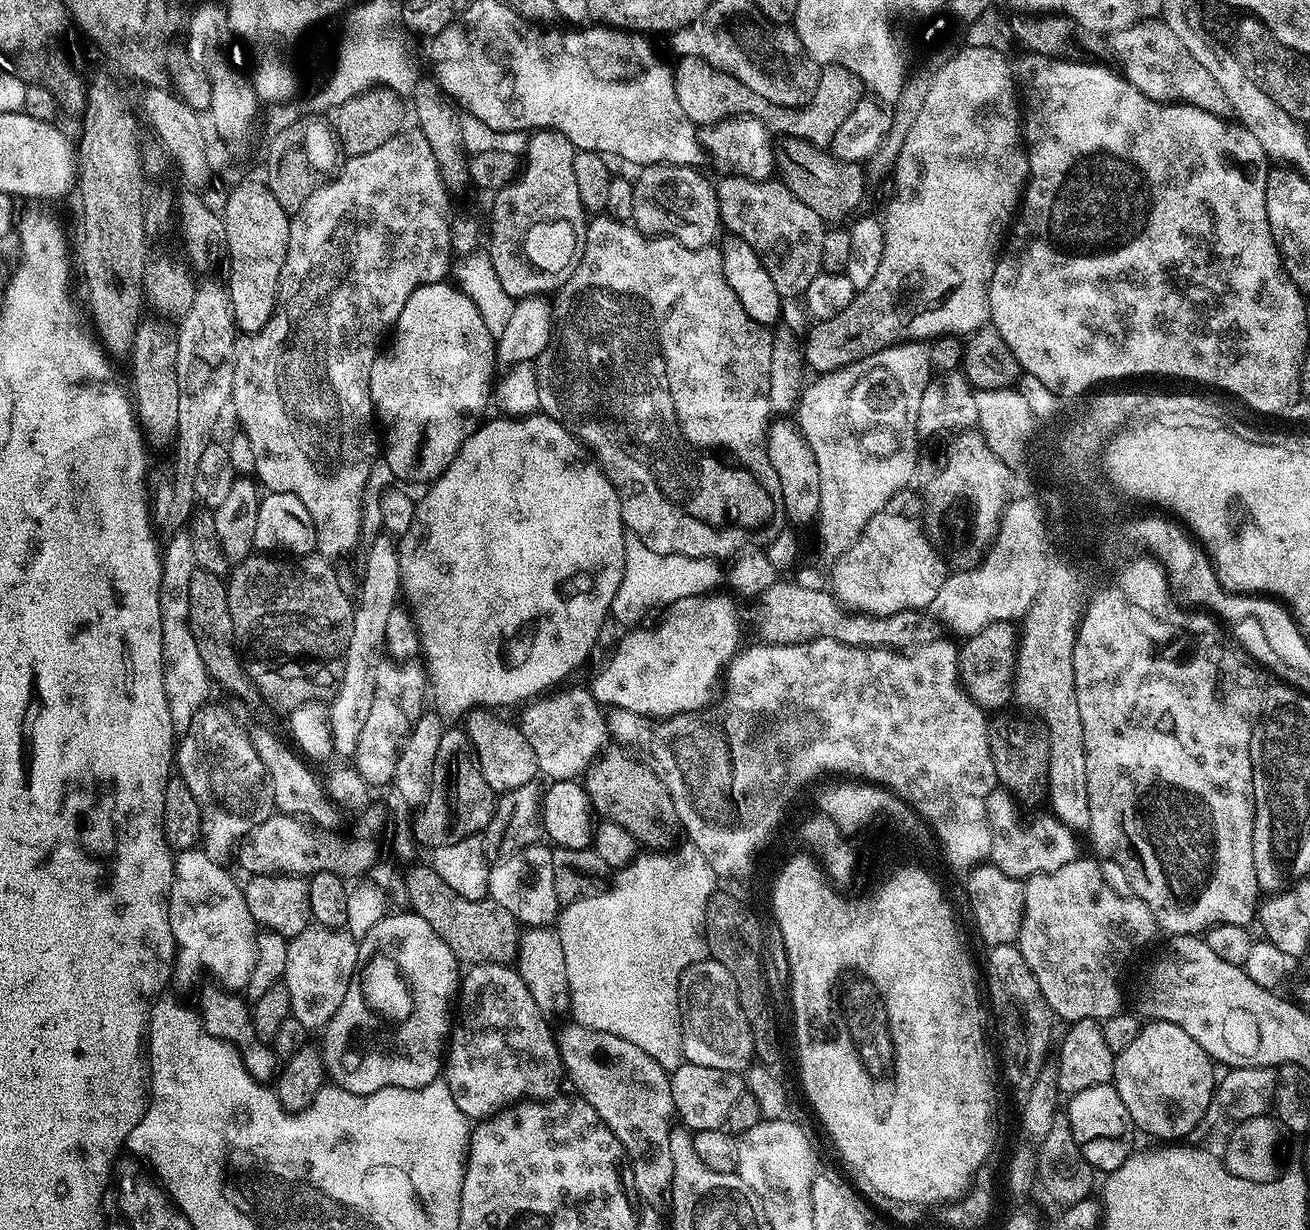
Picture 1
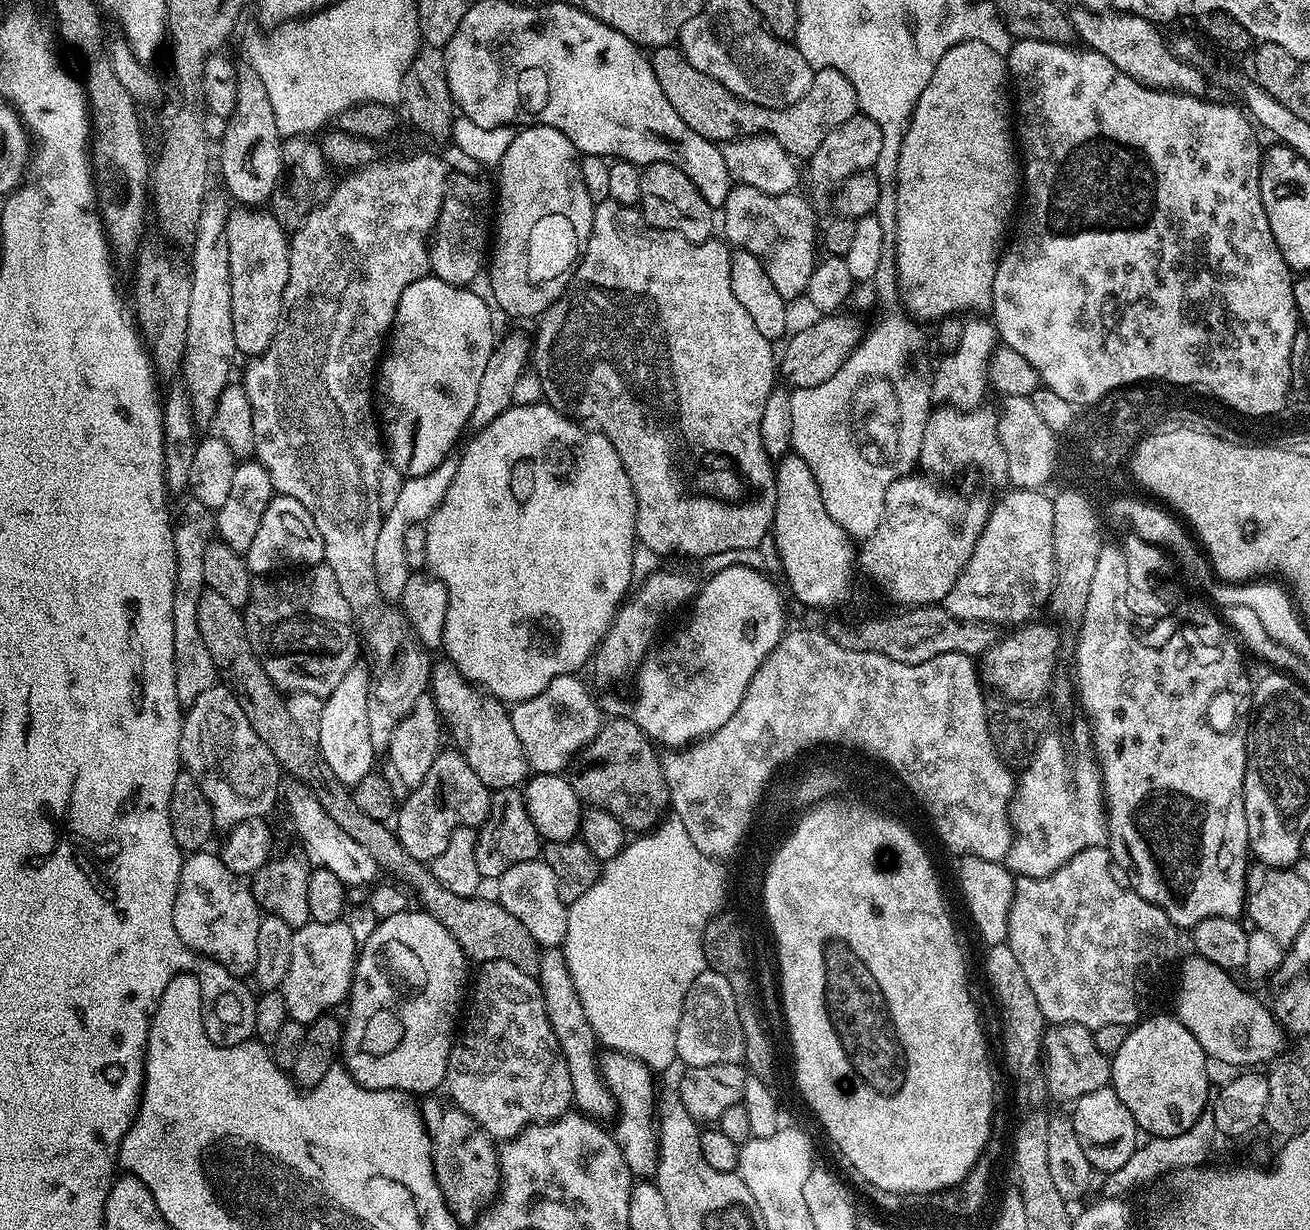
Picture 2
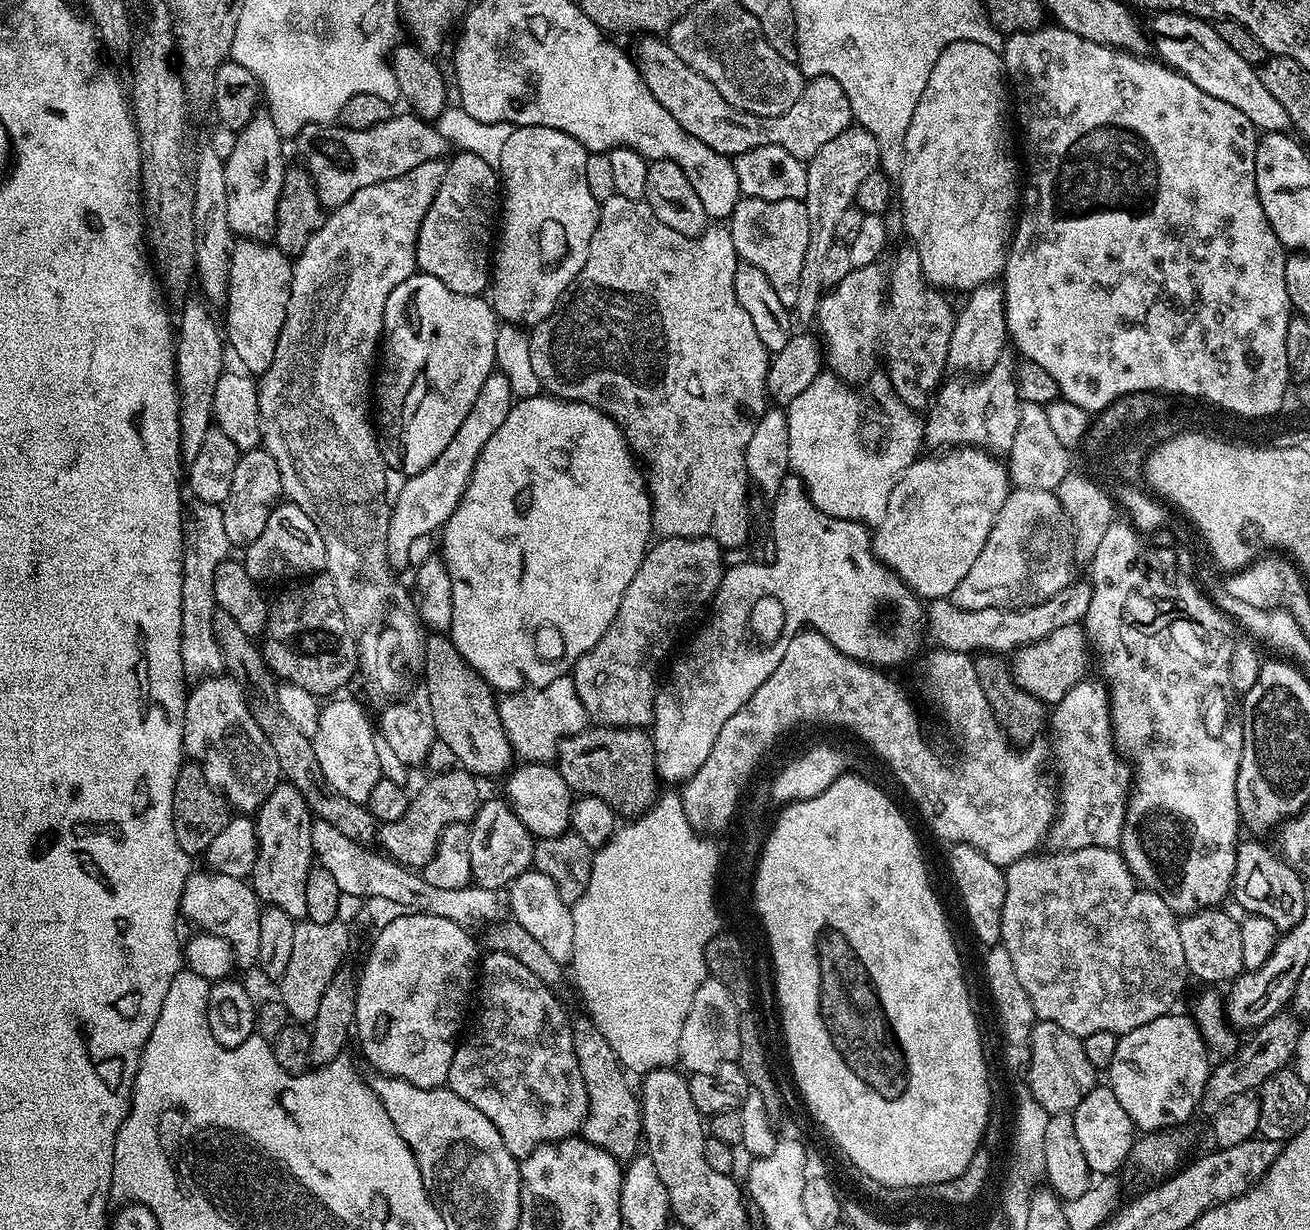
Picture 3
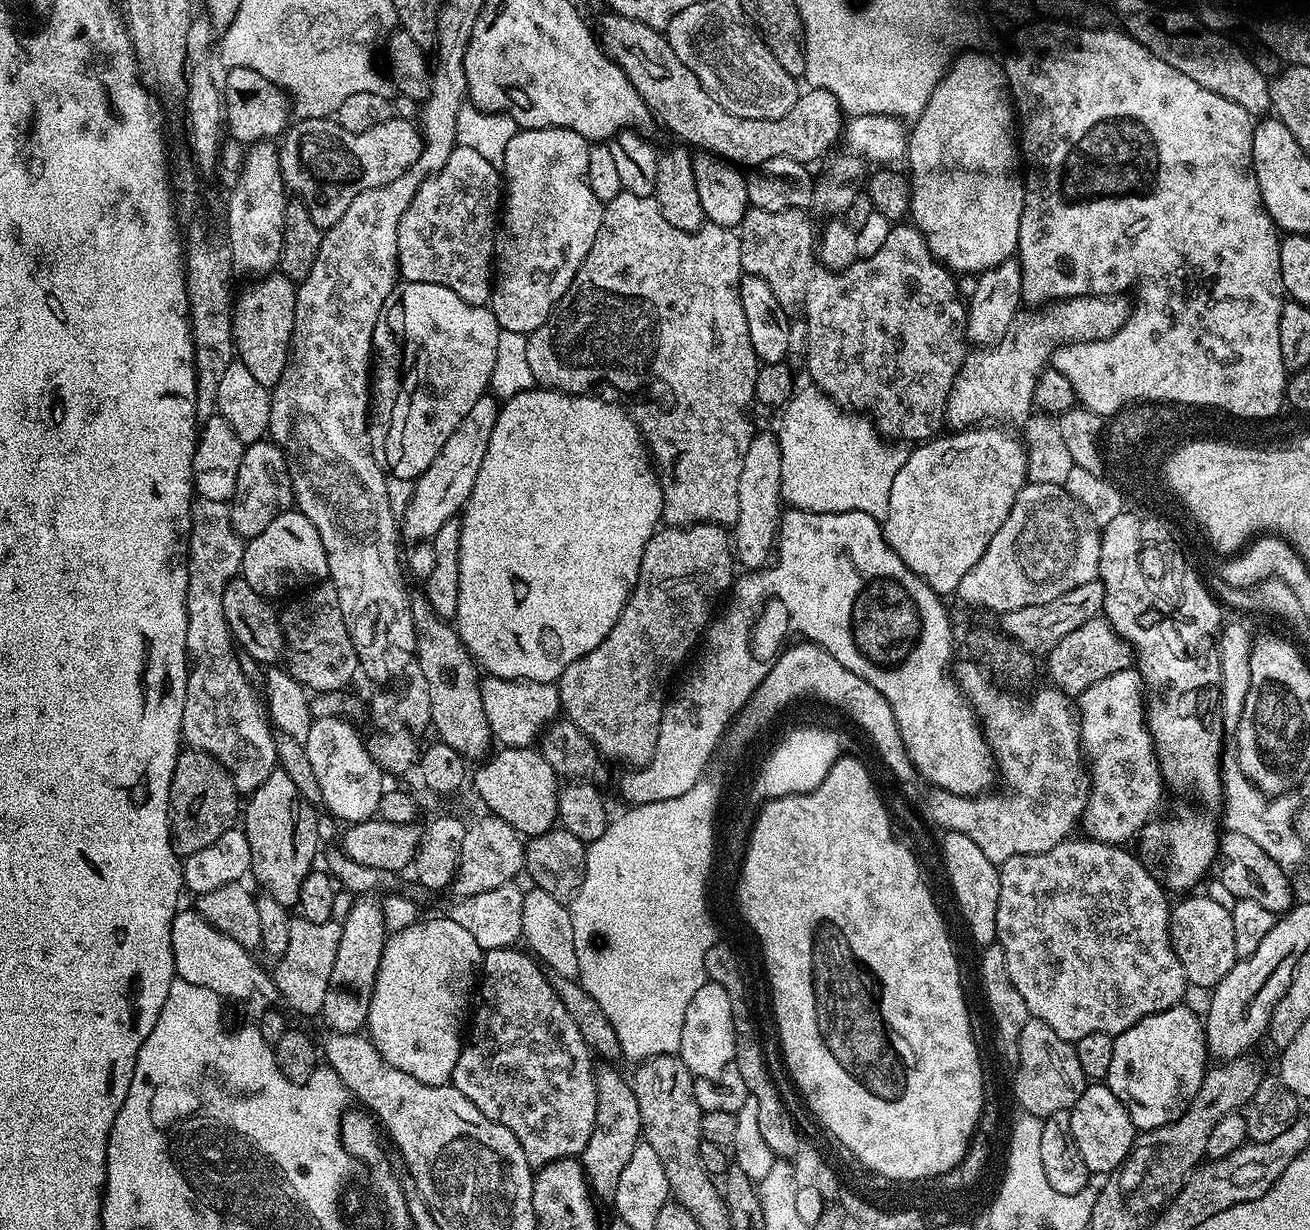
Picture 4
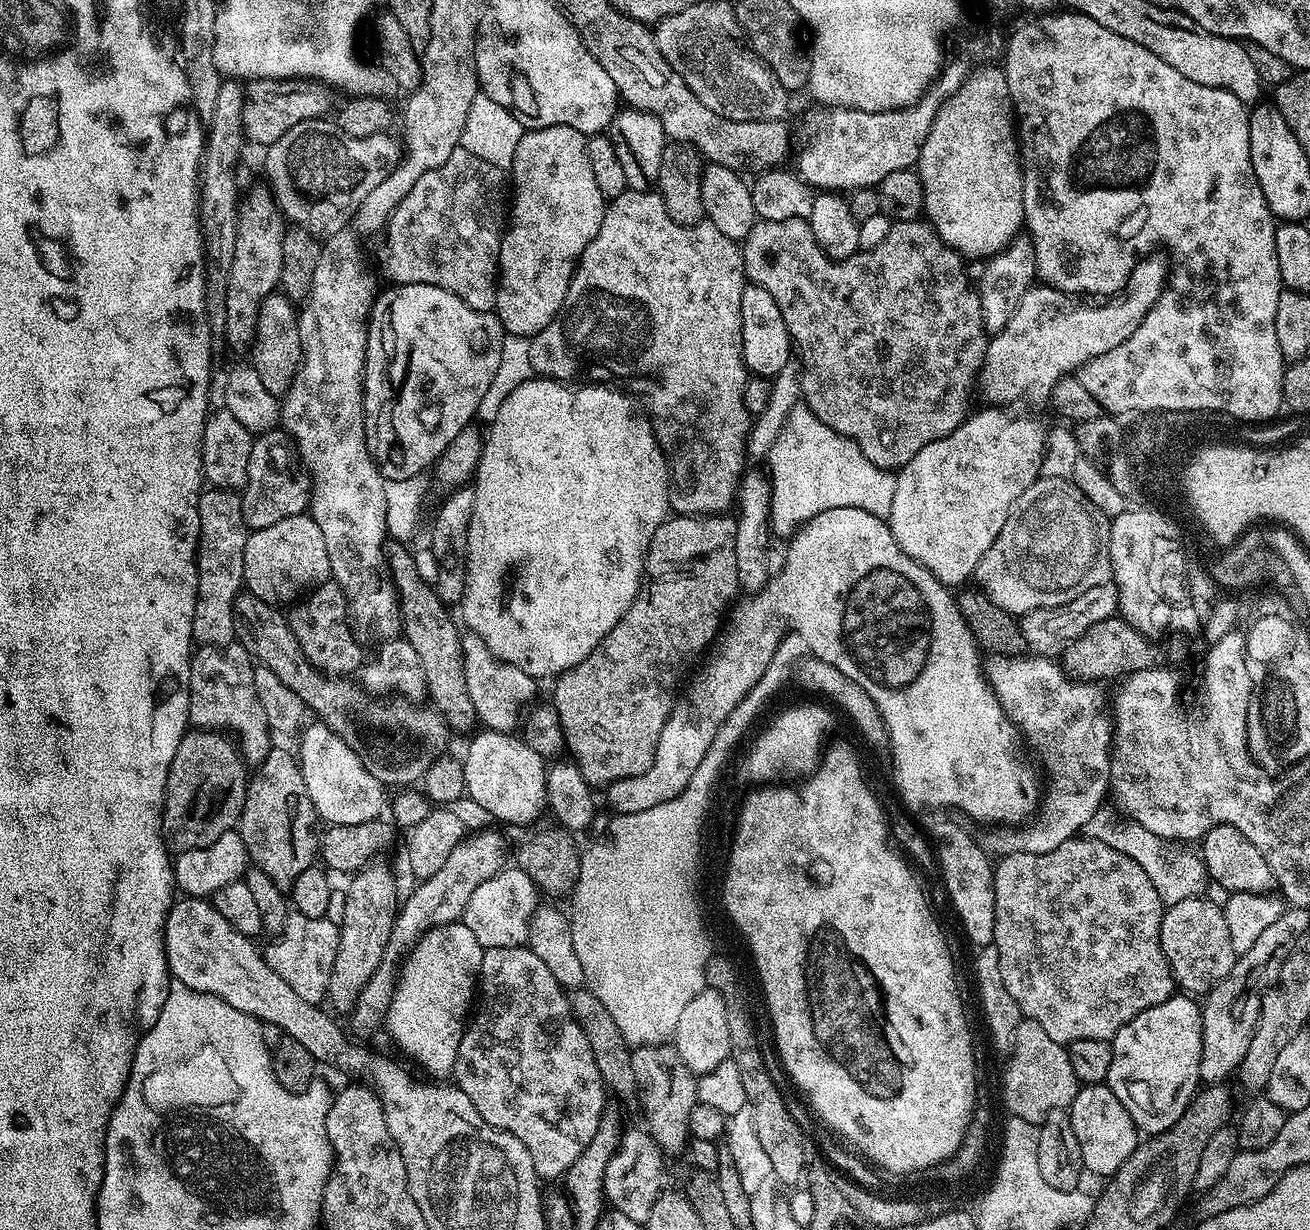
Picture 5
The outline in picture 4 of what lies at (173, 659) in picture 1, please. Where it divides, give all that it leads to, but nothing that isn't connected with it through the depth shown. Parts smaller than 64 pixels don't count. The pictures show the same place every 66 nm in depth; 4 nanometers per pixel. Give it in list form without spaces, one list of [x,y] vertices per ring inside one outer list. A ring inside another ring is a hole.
[[[193,499],[186,594],[186,646],[193,657],[227,656],[233,651],[232,632],[226,622],[226,610],[222,610],[222,594],[226,594],[230,581],[241,575],[245,543],[245,537],[232,528],[229,501]]]

